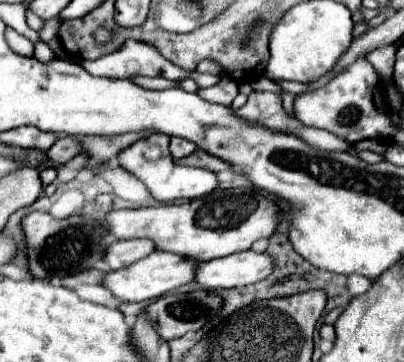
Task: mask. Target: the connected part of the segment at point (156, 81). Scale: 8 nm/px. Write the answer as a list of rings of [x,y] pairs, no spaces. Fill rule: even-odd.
[[[135,76],[133,82],[143,86],[143,88],[153,88],[153,90],[163,90],[163,88],[179,86],[179,82],[171,82],[171,80],[165,80],[165,78],[143,78],[143,76]]]

